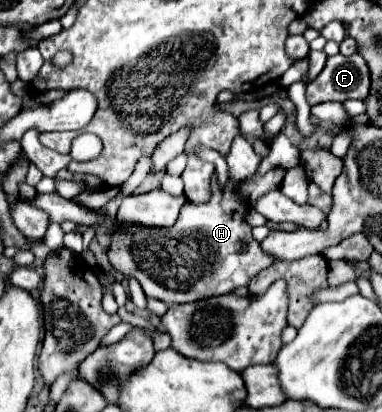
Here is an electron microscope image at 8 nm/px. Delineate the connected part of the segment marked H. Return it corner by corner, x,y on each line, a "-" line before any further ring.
256,109
240,115
240,129
242,137
234,139
232,149
226,155
230,181
224,189
224,195
214,179
214,197
204,205
186,201
174,227
138,229
138,233
126,233
126,237
118,241
118,249
108,251
112,267
126,277
138,279
148,297
176,305
226,295
232,289
248,285
250,277
274,263
270,257
266,257
266,253
262,253
260,243
252,239
250,227
244,223
244,201
234,193
234,185
254,175
260,167
260,157
246,139
246,135
254,135
266,141
264,125
260,123

